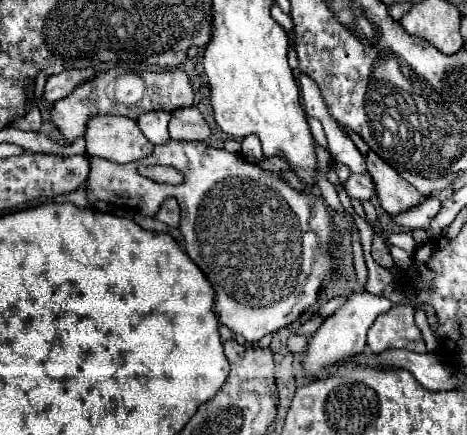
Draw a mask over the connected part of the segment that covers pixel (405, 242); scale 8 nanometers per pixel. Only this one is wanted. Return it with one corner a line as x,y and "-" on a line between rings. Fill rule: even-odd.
400,232
400,234
390,234
388,242
392,246
398,246
402,250
406,250
408,254
414,254
416,252
416,242
412,240
412,234
410,232

